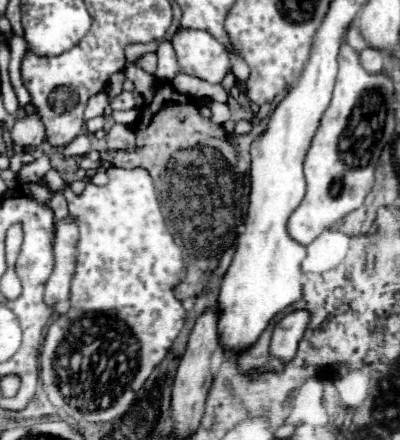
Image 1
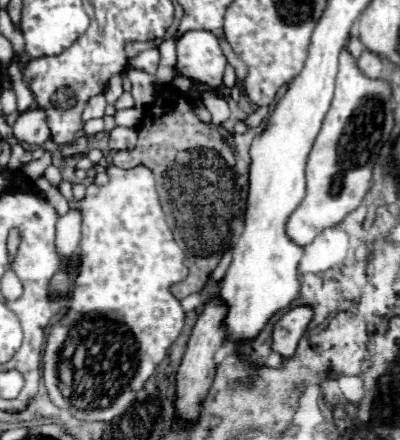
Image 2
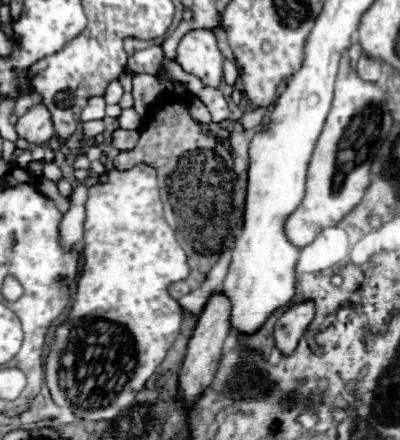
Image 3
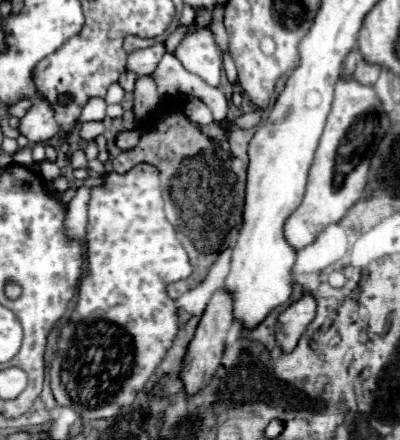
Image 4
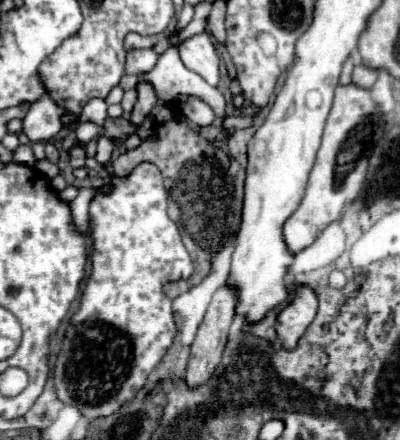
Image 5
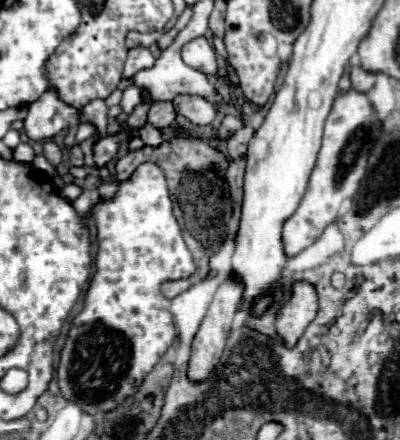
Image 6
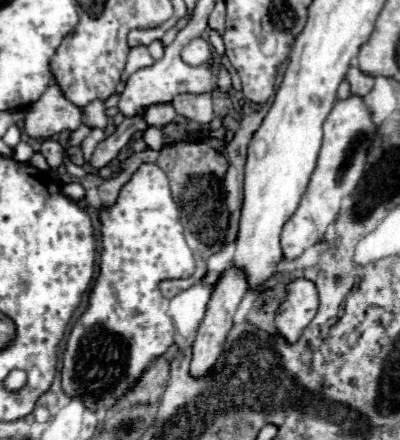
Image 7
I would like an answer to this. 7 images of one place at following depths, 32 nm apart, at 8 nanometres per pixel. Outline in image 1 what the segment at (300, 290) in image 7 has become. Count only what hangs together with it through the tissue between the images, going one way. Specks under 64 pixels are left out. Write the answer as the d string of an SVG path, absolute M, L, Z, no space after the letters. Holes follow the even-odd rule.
M294 310L286 314L276 326L272 334L272 344L270 344L270 354L280 358L282 362L290 362L296 354L298 342L310 322L310 312L308 310Z

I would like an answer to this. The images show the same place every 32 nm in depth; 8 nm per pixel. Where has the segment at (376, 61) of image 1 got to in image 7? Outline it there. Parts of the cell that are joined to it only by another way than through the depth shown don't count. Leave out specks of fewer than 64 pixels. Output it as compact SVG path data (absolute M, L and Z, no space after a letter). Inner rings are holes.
M352 66L352 68L348 70L346 82L350 84L350 92L352 92L354 96L366 96L366 94L372 90L372 86L374 86L374 78L362 74L356 66Z

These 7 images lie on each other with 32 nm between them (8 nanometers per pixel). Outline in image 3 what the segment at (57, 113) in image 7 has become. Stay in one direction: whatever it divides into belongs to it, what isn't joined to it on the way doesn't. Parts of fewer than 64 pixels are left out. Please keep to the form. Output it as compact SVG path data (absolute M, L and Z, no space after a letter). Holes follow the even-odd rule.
M42 102L32 106L22 118L18 118L16 132L30 144L46 144L56 134L56 130L52 128L52 116Z

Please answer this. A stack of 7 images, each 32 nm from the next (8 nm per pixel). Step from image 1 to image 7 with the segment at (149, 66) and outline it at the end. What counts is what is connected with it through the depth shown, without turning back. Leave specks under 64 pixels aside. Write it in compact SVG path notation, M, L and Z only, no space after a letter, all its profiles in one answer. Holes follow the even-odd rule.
M137 46L130 50L130 56L128 56L128 64L126 64L126 70L124 70L124 78L128 78L132 72L136 72L138 68L144 68L151 66L155 62L151 56L148 48L145 46Z

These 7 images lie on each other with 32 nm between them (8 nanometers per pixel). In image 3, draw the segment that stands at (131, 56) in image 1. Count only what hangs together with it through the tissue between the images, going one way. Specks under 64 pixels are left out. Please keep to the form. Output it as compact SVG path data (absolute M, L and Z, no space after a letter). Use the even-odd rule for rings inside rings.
M128 38L128 40L124 40L124 50L126 50L126 54L130 56L130 54L134 54L136 50L148 48L148 46L152 46L152 44L158 44L158 40L136 40L136 38Z

